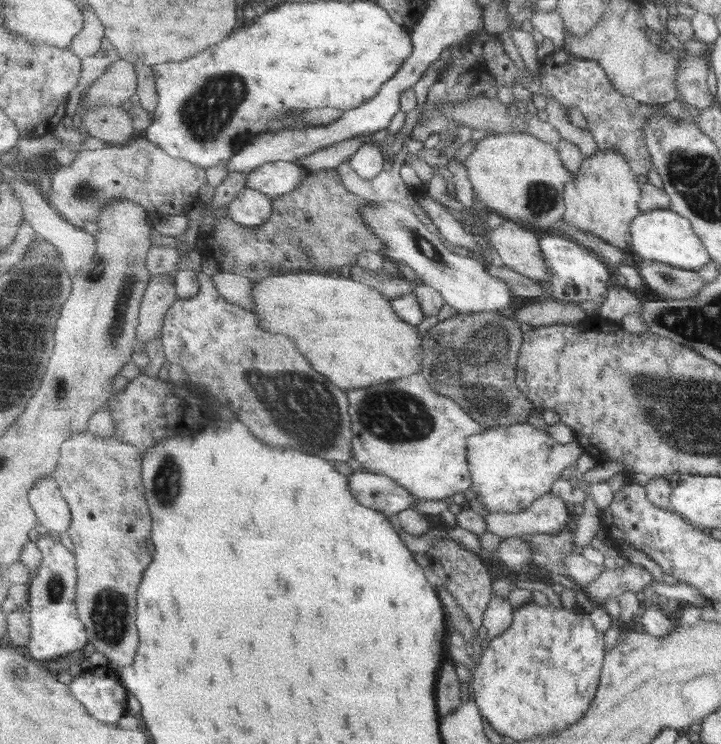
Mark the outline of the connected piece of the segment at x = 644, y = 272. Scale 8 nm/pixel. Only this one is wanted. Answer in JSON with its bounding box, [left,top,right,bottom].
[636,260,701,299]

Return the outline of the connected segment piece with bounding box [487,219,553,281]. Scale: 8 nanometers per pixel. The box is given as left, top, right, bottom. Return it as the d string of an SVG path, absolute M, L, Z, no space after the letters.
M505 219L496 229L489 230L487 236L509 268L535 281L552 278L552 270L541 249L541 236L535 234L534 229Z

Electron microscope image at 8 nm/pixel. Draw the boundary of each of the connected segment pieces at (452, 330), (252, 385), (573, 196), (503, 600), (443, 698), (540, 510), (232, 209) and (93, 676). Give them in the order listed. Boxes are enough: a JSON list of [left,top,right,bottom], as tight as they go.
[[421,312,535,427],[162,271,355,462],[564,149,641,251],[484,592,517,640],[436,661,461,717],[485,491,571,538],[227,186,273,227],[68,665,127,724]]

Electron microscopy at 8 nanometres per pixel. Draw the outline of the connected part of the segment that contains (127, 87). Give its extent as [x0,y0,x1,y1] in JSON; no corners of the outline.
[84,60,138,107]

